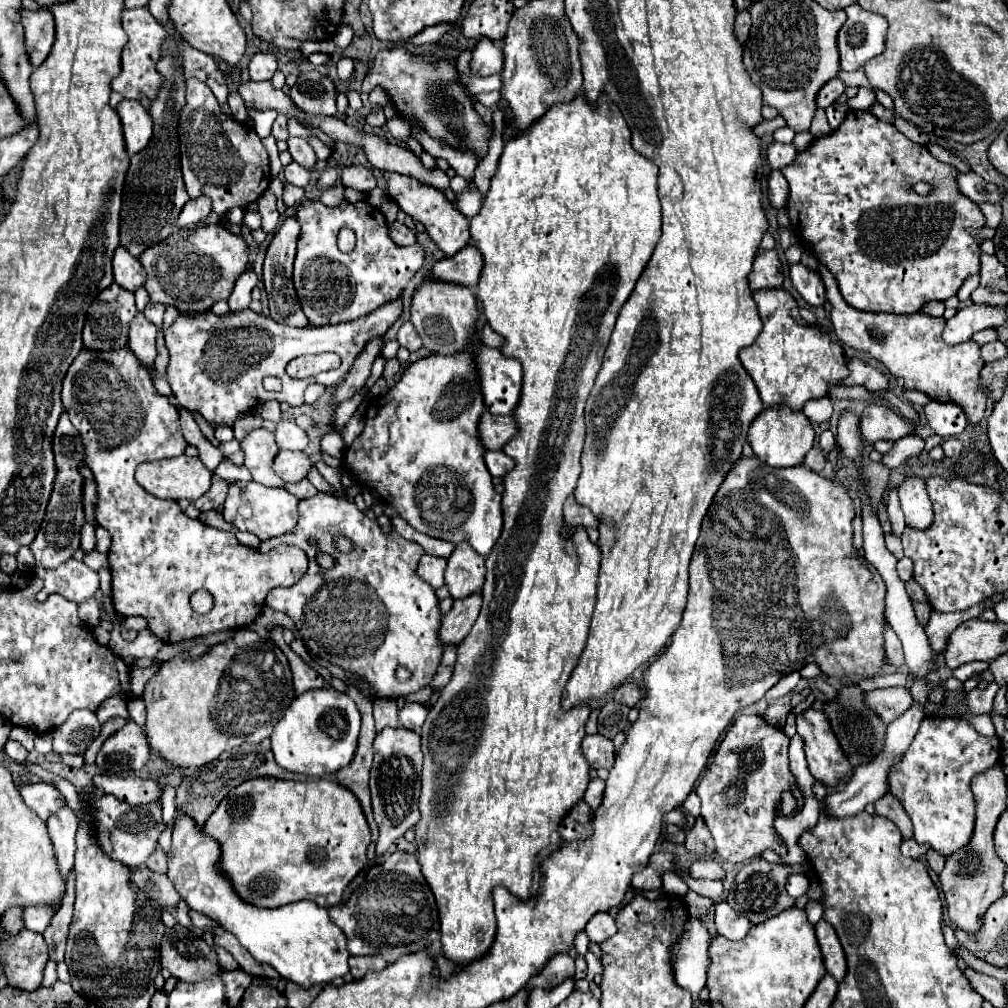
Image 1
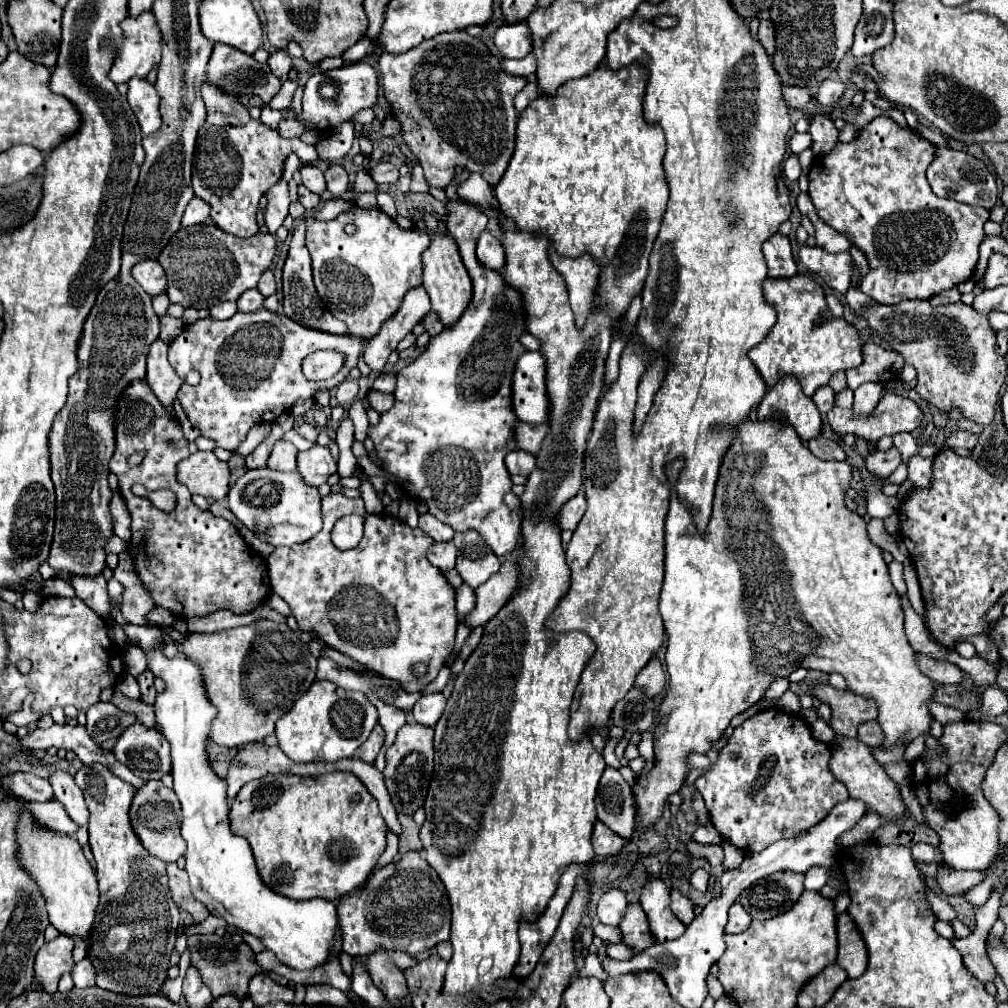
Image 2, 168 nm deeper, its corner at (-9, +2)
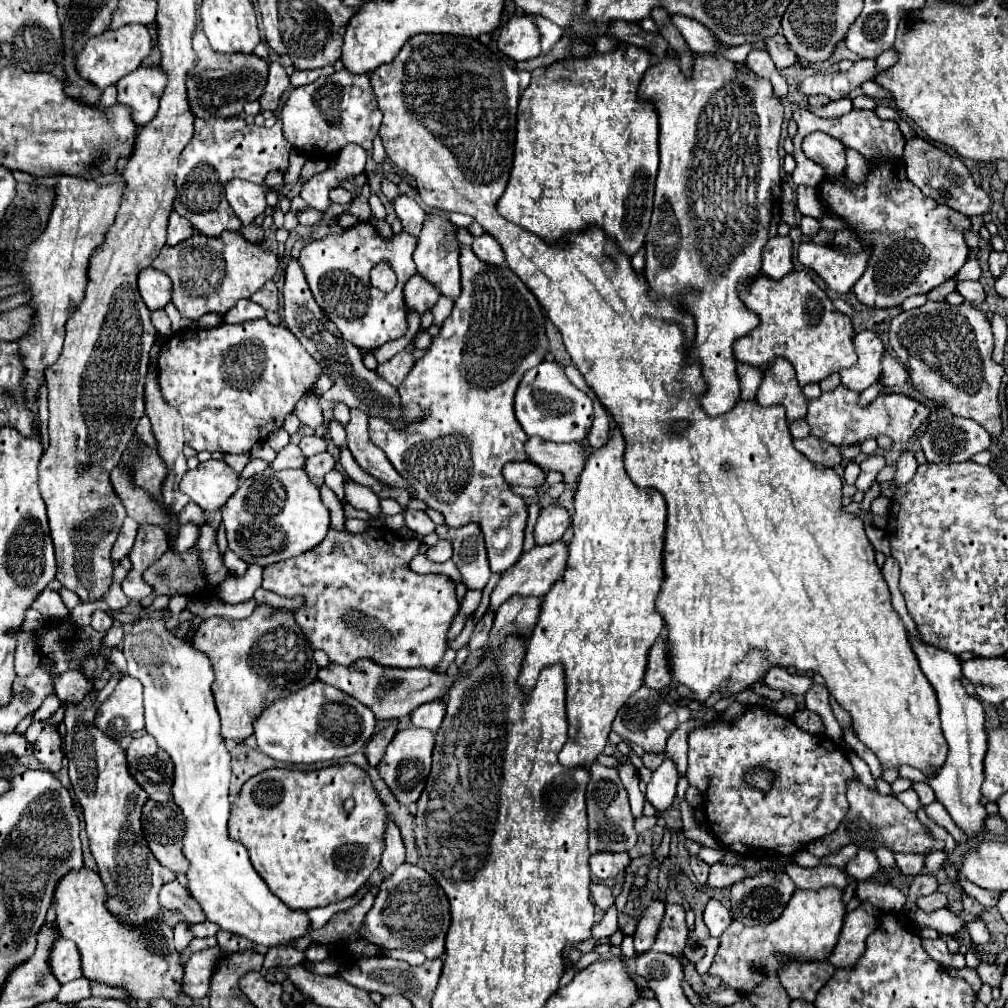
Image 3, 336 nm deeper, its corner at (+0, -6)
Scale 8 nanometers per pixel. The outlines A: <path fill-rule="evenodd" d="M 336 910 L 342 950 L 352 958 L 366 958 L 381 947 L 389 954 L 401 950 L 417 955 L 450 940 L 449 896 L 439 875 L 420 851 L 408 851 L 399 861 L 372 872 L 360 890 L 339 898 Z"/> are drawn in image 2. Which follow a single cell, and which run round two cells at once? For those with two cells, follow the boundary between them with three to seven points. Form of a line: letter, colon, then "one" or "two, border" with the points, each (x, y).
A: one

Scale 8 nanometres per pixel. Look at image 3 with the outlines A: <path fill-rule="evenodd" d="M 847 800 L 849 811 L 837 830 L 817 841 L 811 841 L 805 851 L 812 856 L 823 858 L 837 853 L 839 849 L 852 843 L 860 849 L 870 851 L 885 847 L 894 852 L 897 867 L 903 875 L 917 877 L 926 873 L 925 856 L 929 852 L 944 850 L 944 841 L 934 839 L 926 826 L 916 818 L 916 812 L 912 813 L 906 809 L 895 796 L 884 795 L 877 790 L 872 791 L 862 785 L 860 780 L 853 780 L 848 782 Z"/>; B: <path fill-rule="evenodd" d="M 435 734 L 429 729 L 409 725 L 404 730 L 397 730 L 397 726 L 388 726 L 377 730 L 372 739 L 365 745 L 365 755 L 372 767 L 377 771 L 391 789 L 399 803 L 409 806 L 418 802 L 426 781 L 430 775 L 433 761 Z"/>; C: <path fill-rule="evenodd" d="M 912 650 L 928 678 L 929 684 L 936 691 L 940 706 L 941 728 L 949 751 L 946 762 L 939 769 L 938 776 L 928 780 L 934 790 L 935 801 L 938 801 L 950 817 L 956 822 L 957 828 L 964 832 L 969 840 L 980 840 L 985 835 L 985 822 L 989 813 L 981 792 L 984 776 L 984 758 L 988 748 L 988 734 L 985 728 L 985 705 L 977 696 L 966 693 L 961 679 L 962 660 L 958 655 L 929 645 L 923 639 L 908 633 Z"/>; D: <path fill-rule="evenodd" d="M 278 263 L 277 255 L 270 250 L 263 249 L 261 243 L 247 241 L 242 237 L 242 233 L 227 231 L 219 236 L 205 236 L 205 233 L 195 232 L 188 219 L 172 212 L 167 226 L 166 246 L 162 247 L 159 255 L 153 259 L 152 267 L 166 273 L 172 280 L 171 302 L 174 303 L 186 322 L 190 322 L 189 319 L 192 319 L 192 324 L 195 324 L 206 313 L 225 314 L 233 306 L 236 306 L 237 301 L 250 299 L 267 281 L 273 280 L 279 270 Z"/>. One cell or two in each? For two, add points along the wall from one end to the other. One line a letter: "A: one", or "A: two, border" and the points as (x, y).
A: two, border (894, 853), (918, 852), (924, 856)
B: two, border (397, 730), (386, 748), (377, 766)
C: one
D: two, border (194, 231), (185, 240), (174, 245), (166, 245)

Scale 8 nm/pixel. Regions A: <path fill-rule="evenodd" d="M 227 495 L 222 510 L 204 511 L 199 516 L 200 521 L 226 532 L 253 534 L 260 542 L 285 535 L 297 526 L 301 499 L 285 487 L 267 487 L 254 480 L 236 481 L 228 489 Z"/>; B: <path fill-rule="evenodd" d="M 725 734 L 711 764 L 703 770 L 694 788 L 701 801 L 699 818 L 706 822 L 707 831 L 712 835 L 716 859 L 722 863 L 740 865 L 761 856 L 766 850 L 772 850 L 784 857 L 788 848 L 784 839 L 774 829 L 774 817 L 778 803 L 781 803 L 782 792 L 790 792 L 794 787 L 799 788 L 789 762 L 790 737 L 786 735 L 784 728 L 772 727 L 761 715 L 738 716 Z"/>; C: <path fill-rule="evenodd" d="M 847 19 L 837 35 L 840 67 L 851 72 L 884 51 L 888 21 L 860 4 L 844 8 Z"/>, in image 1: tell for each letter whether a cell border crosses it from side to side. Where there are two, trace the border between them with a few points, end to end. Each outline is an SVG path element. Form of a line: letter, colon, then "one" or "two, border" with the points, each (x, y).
A: two, border (221, 510), (222, 516), (239, 531)
B: one
C: one

